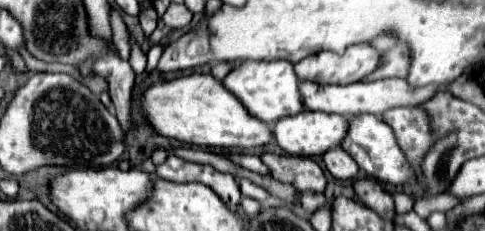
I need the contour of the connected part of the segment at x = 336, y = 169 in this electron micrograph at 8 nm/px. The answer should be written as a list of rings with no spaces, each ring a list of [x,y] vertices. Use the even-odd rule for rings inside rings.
[[[340,146],[326,150],[326,154],[322,154],[322,160],[326,164],[326,170],[338,180],[348,180],[358,176],[358,164]]]

